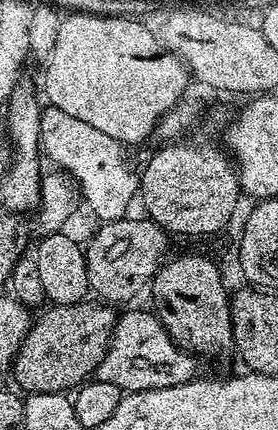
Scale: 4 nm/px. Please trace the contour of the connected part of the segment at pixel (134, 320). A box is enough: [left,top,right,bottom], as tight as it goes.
[96,310,198,392]

